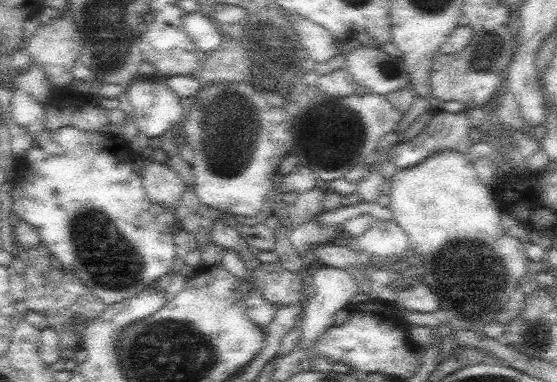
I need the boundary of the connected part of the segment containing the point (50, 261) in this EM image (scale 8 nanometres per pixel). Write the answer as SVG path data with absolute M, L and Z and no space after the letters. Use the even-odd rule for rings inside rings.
M41 242L36 248L22 248L16 246L16 257L19 257L26 265L26 271L23 272L25 279L25 298L24 302L29 310L42 312L50 328L58 332L60 338L60 351L62 360L66 363L69 359L74 360L75 354L80 350L76 332L74 332L74 319L80 317L84 321L92 321L98 318L106 306L104 302L92 292L78 277L70 272L66 272L51 252Z

